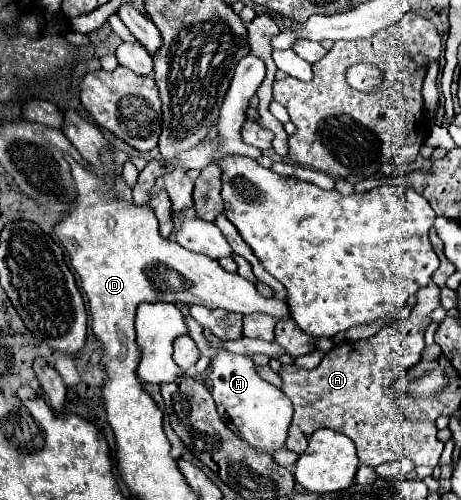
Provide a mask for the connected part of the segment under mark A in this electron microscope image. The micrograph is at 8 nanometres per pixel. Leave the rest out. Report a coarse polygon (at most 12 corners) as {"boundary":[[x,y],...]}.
{"boundary":[[429,281],[403,321],[283,367],[287,449],[329,427],[363,465],[435,467],[435,421],[409,421],[393,383],[421,361],[439,307]]}

